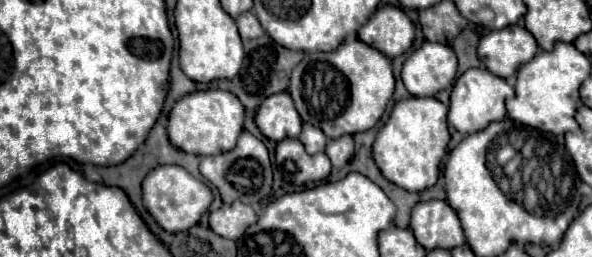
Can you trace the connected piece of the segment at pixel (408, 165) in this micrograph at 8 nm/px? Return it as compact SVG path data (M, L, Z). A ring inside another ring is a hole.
M411 96L393 106L389 120L373 142L373 158L387 180L409 192L423 192L439 178L439 164L445 156L447 142L447 106L437 98Z

